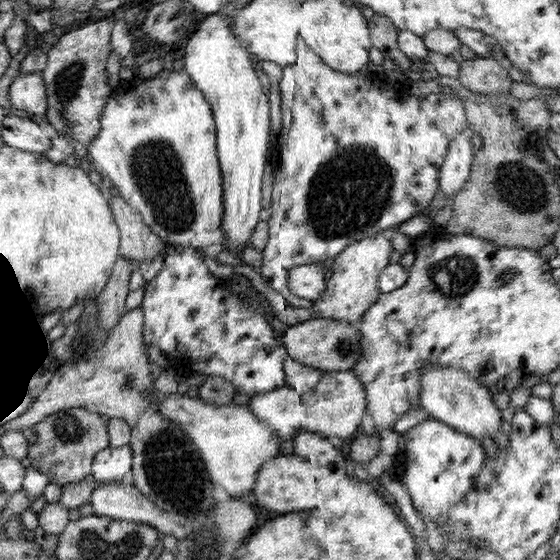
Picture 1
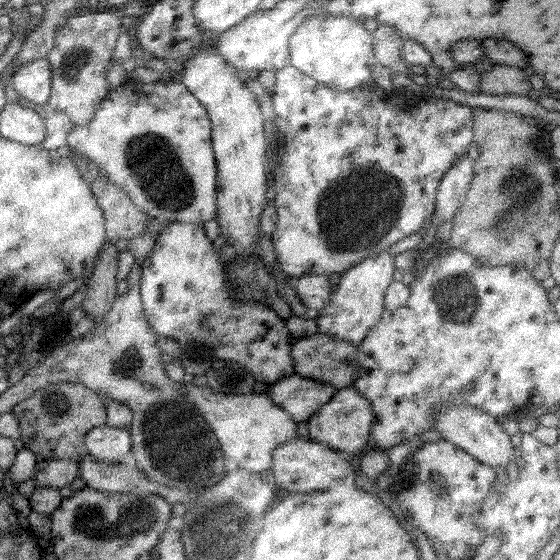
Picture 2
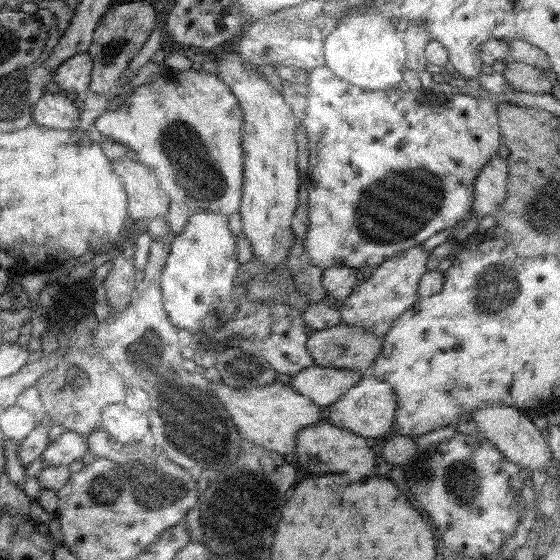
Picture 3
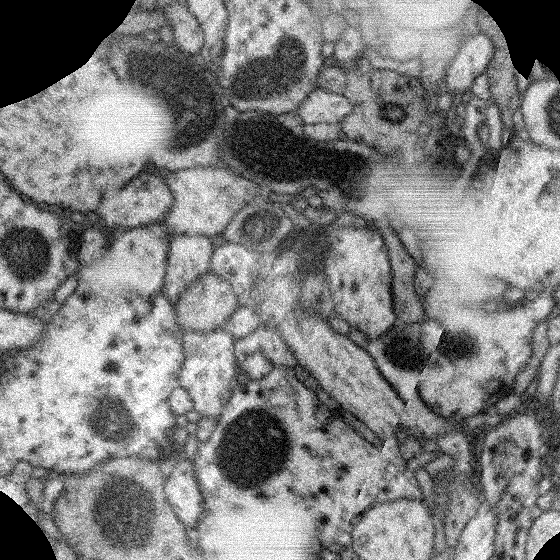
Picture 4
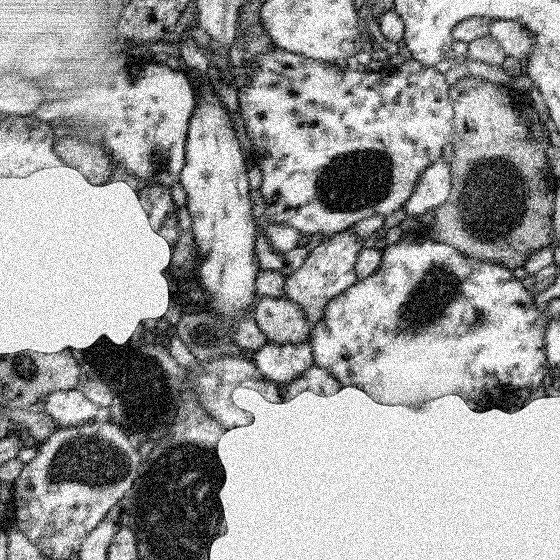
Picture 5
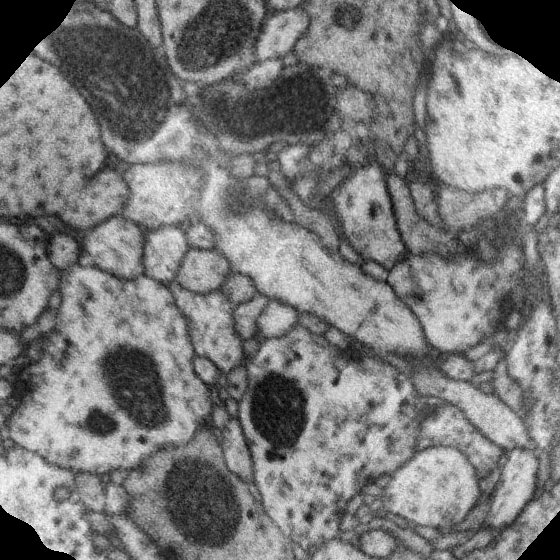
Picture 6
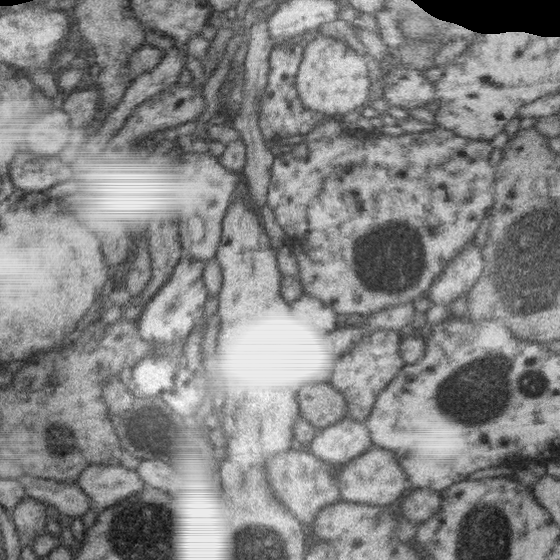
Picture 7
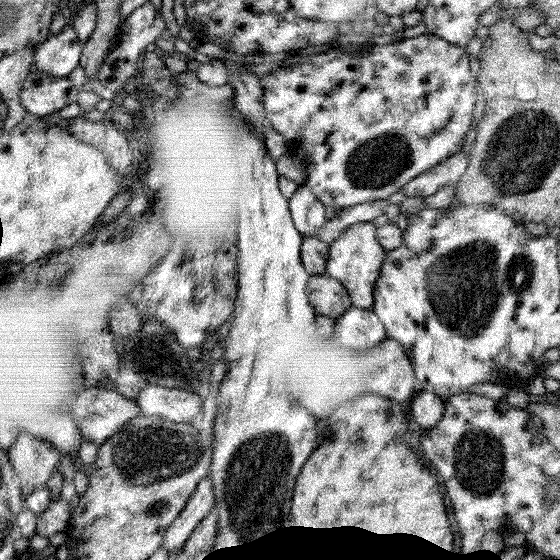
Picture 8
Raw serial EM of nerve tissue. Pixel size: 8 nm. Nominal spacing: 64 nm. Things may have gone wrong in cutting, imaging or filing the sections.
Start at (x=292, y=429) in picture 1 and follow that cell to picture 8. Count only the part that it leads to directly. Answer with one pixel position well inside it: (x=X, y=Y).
(x=362, y=328)

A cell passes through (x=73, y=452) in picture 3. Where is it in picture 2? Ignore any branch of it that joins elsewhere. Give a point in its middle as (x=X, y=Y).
(x=58, y=475)

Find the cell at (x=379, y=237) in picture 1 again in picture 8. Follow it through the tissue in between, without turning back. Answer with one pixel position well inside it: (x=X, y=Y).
(x=353, y=262)

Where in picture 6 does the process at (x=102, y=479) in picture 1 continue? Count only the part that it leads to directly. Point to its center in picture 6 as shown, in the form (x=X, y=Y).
(x=279, y=32)

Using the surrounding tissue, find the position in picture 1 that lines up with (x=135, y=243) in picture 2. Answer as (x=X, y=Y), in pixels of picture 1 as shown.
(x=143, y=261)

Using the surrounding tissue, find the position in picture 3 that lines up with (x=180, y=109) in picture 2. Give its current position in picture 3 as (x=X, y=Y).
(x=209, y=96)

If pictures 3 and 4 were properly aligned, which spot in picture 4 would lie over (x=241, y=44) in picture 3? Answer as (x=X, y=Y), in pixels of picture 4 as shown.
(x=470, y=461)

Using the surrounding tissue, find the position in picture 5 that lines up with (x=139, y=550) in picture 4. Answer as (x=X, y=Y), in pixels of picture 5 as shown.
(x=499, y=162)

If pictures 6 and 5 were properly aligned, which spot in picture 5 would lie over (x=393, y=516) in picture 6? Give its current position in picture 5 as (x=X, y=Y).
(x=360, y=28)

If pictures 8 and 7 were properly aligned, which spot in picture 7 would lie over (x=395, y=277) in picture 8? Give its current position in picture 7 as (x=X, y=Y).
(x=404, y=389)

